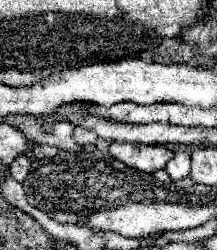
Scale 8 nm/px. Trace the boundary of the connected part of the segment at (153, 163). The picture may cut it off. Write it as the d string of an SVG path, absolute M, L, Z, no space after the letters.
M112 142L110 154L130 168L152 174L166 168L166 162L174 156L174 150L170 150L168 146L138 146Z

